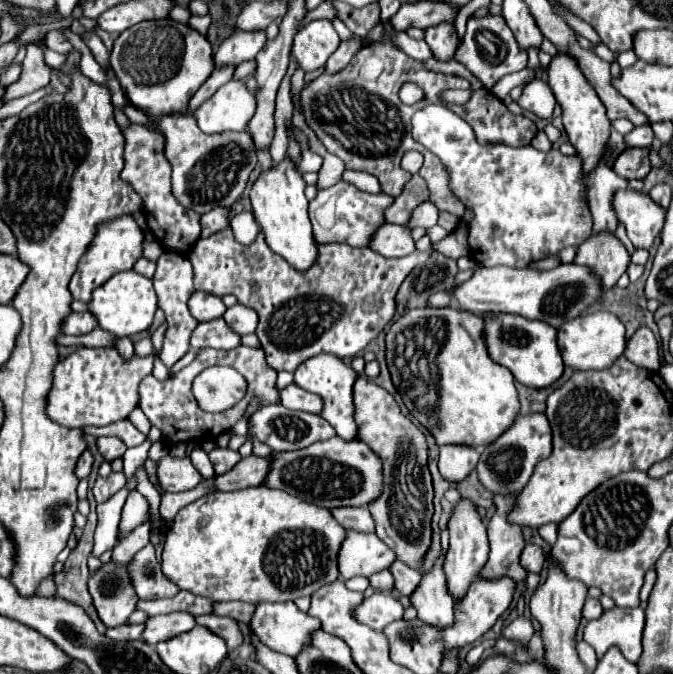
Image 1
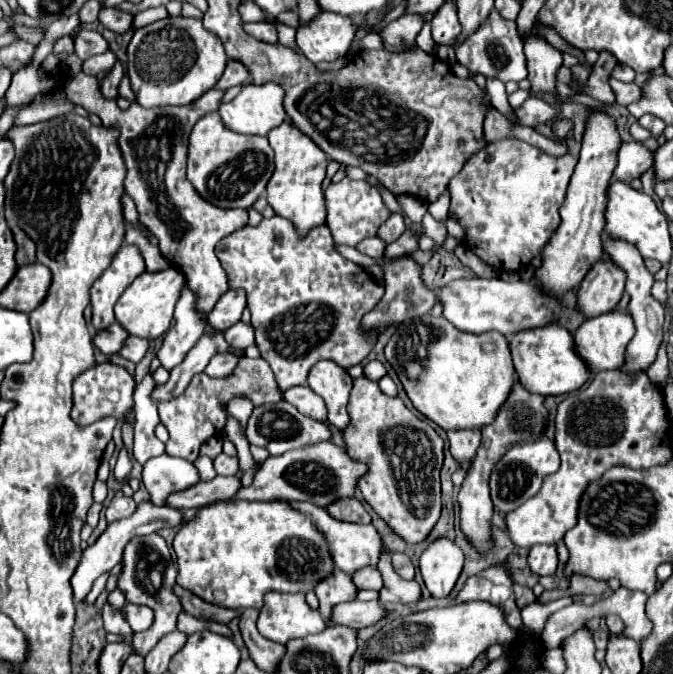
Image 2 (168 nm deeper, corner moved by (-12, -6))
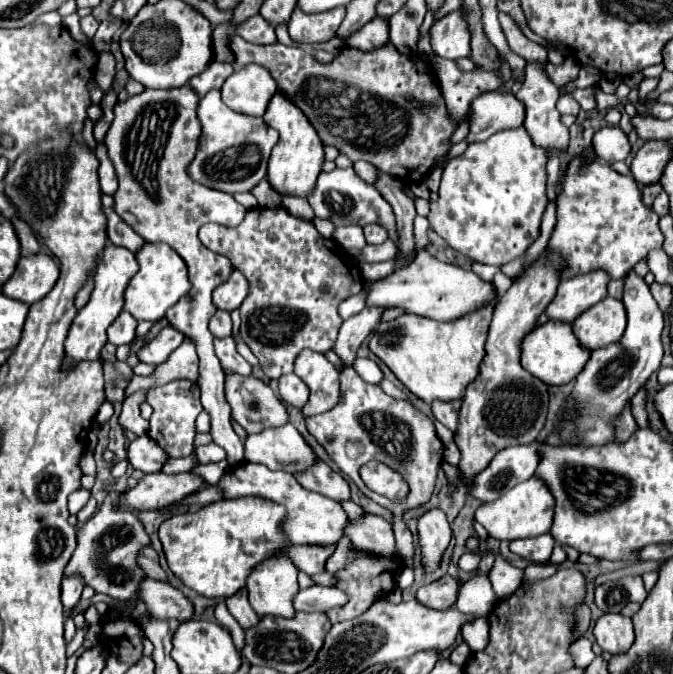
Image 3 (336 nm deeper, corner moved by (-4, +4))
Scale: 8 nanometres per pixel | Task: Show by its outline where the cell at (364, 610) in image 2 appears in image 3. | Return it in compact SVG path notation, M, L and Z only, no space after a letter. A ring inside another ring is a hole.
M310 586L300 590L294 600L294 608L298 612L328 612L332 608L340 608L348 602L348 594L340 588L326 588L326 586Z

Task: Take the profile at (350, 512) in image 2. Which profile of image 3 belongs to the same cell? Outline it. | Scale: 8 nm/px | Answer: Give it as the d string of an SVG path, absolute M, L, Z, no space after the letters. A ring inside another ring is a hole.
M318 460L316 468L312 468L312 472L306 472L304 476L296 476L300 480L300 484L312 492L318 492L322 496L328 496L336 502L344 502L350 500L350 486L348 482L342 478L342 474L334 472L328 464L324 464L322 460Z

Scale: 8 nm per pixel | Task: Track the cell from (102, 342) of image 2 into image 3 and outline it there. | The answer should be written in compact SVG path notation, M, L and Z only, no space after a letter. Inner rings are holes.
M122 310L120 316L108 328L108 342L114 346L128 344L134 340L134 330L136 330L136 320L132 320L132 316Z

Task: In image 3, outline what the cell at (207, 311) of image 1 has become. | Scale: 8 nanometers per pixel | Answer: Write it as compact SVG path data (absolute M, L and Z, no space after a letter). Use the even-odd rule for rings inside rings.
M234 270L232 276L214 290L214 306L218 310L232 312L232 310L236 310L242 304L246 294L248 294L246 278L240 272Z

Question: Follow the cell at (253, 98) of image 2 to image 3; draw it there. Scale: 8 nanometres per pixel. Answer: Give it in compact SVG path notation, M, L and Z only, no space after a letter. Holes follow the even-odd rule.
M250 64L238 68L222 84L222 102L240 114L246 116L264 116L268 102L278 92L276 82L272 80L266 68Z

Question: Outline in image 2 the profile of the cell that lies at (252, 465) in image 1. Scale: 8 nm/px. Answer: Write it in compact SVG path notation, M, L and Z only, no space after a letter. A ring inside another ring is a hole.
M216 476L208 482L198 482L196 486L190 486L188 490L180 490L176 494L168 496L166 506L172 508L202 508L206 504L228 500L240 490L240 478L238 476Z

